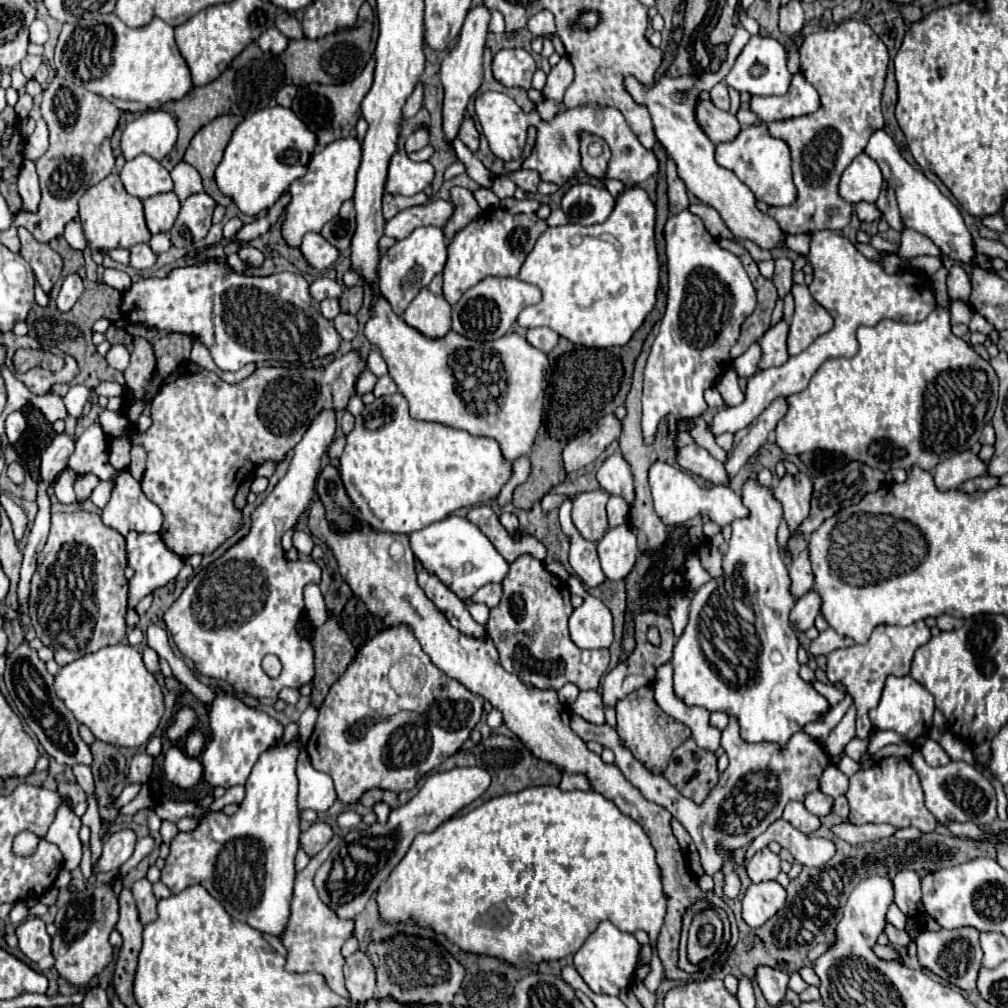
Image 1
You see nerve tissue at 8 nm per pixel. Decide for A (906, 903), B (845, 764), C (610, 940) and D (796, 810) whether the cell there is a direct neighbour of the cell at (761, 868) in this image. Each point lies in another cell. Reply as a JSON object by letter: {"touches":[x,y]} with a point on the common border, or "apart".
{"A":"apart","B":"apart","C":"apart","D":"apart"}

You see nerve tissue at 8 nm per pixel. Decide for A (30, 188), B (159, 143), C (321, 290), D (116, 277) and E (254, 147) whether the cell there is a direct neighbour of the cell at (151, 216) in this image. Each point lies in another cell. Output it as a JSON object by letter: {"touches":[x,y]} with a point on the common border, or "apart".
{"A":"apart","B":"apart","C":"apart","D":"apart","E":"apart"}

